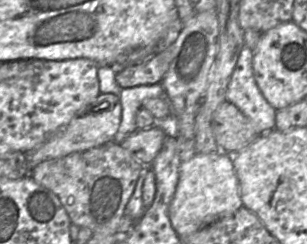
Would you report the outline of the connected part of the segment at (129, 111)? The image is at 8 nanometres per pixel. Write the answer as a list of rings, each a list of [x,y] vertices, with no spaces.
[[[161,84],[139,85],[122,89],[119,100],[121,103],[121,121],[114,142],[121,144],[124,139],[137,130],[135,118],[144,100],[163,96]]]

